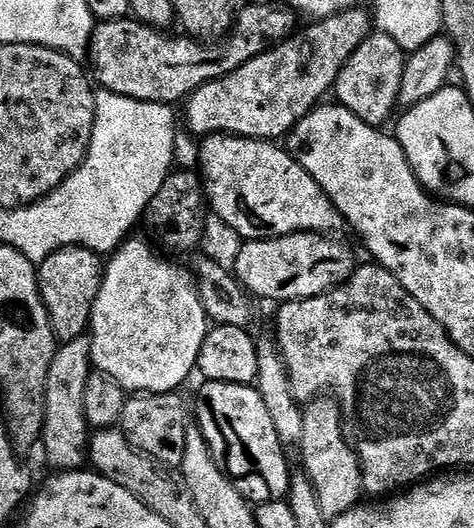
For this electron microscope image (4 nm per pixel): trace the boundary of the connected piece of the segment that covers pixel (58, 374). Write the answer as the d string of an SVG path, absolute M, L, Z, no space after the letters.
M86 334L78 335L73 341L62 344L53 357L53 365L49 365L49 381L45 389L45 421L41 448L47 454L49 462L55 466L56 472L78 471L89 459L89 424L85 417L85 385L92 373L91 341Z

